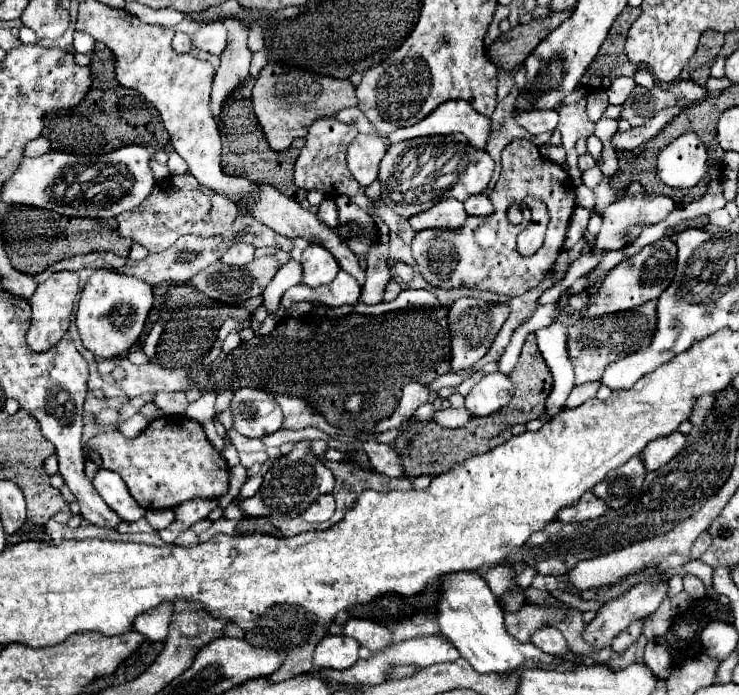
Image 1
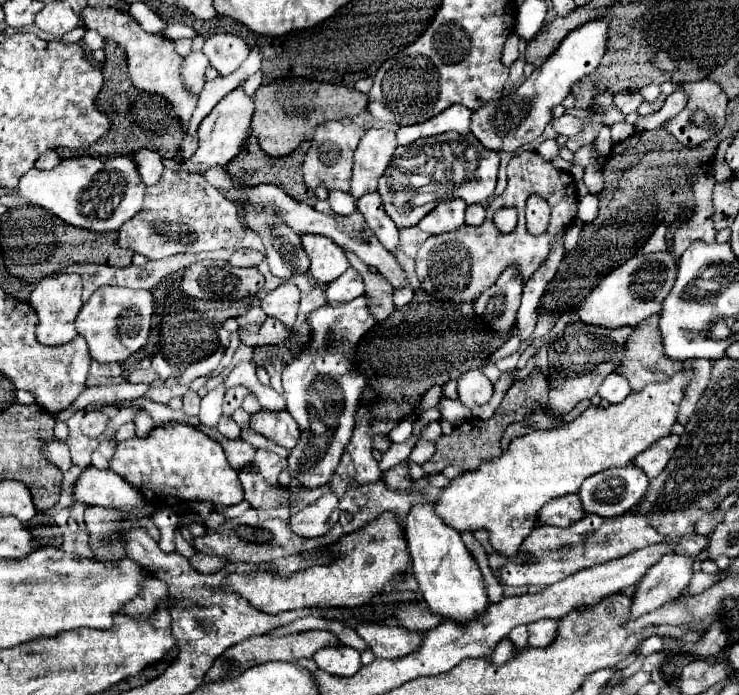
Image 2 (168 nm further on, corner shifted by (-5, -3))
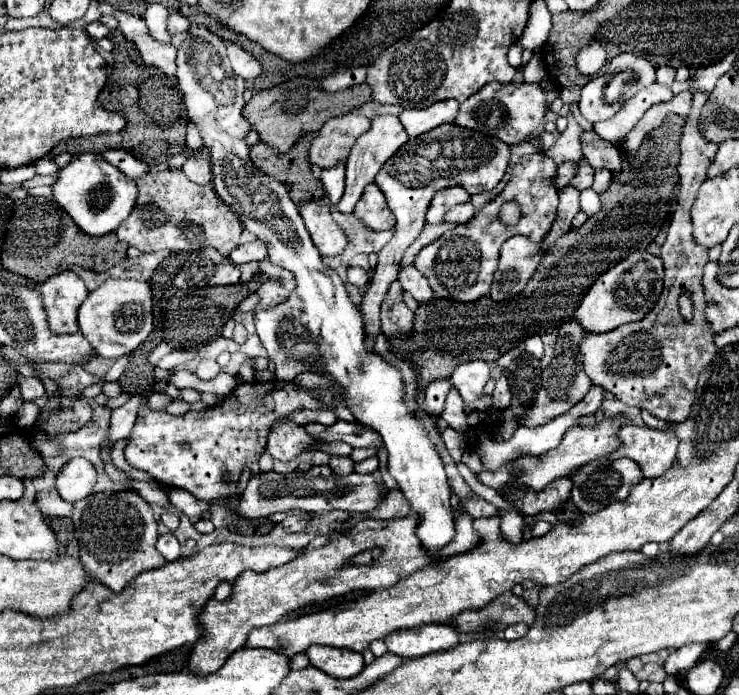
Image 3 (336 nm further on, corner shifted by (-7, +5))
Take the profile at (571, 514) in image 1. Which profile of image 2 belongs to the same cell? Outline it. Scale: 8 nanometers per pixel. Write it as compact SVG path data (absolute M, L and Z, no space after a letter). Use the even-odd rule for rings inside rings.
M570 494L570 496L562 496L562 498L546 504L542 508L542 512L538 514L538 520L544 524L554 524L554 526L566 528L566 526L582 520L582 516L584 516L584 512L582 512L582 504L578 504L578 494Z

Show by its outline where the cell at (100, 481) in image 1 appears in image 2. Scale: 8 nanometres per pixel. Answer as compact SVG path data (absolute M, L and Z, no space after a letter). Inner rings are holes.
M86 468L74 486L74 496L82 504L96 504L102 508L114 508L122 512L140 512L148 502L134 490L122 476L112 470Z

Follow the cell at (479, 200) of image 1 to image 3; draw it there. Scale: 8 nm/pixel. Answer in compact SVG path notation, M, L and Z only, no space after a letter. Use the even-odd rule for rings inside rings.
M466 202L466 204L460 204L460 206L452 208L452 210L444 216L444 220L442 220L442 222L456 222L456 224L464 224L464 222L468 222L472 216L474 216L474 206L472 206L470 202Z

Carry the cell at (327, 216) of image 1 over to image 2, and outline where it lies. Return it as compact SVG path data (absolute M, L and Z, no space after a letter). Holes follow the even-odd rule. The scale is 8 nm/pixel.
M330 190L330 208L334 210L334 214L352 214L356 210L356 200L354 196L350 196L350 192L338 192L338 190Z

